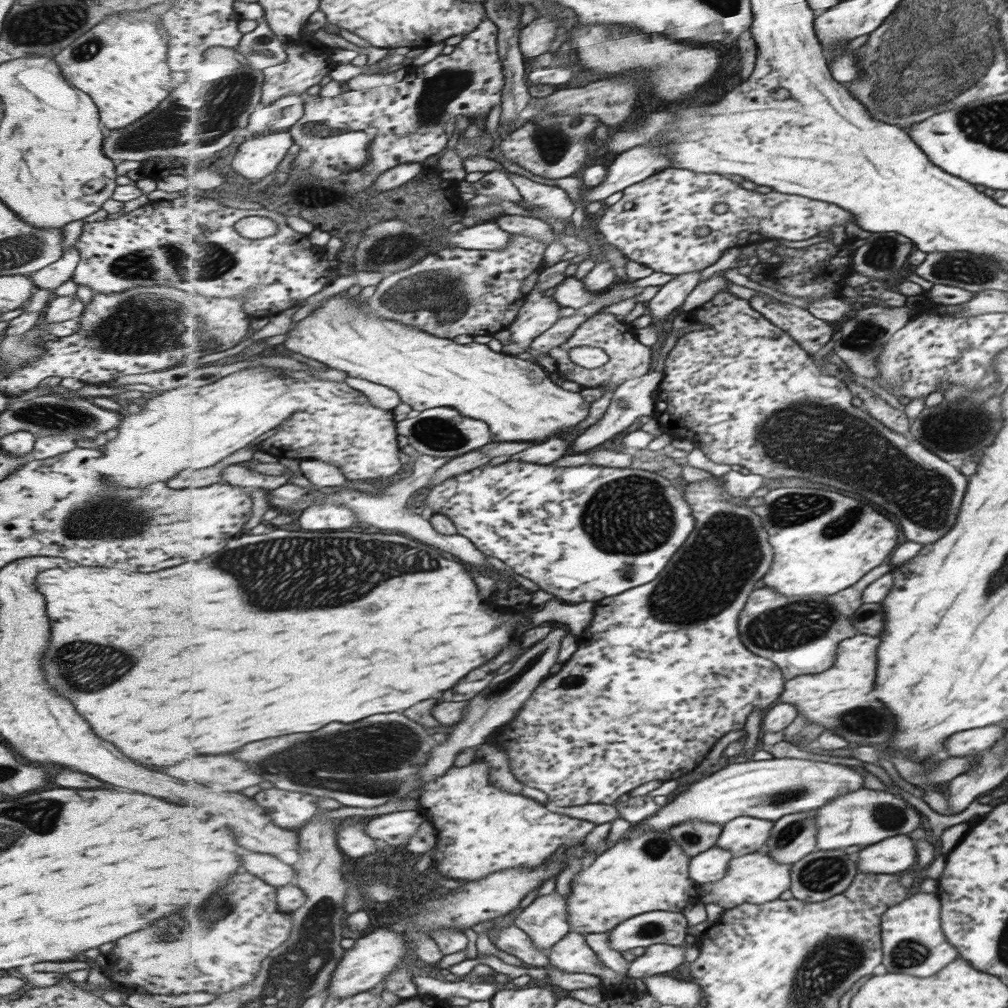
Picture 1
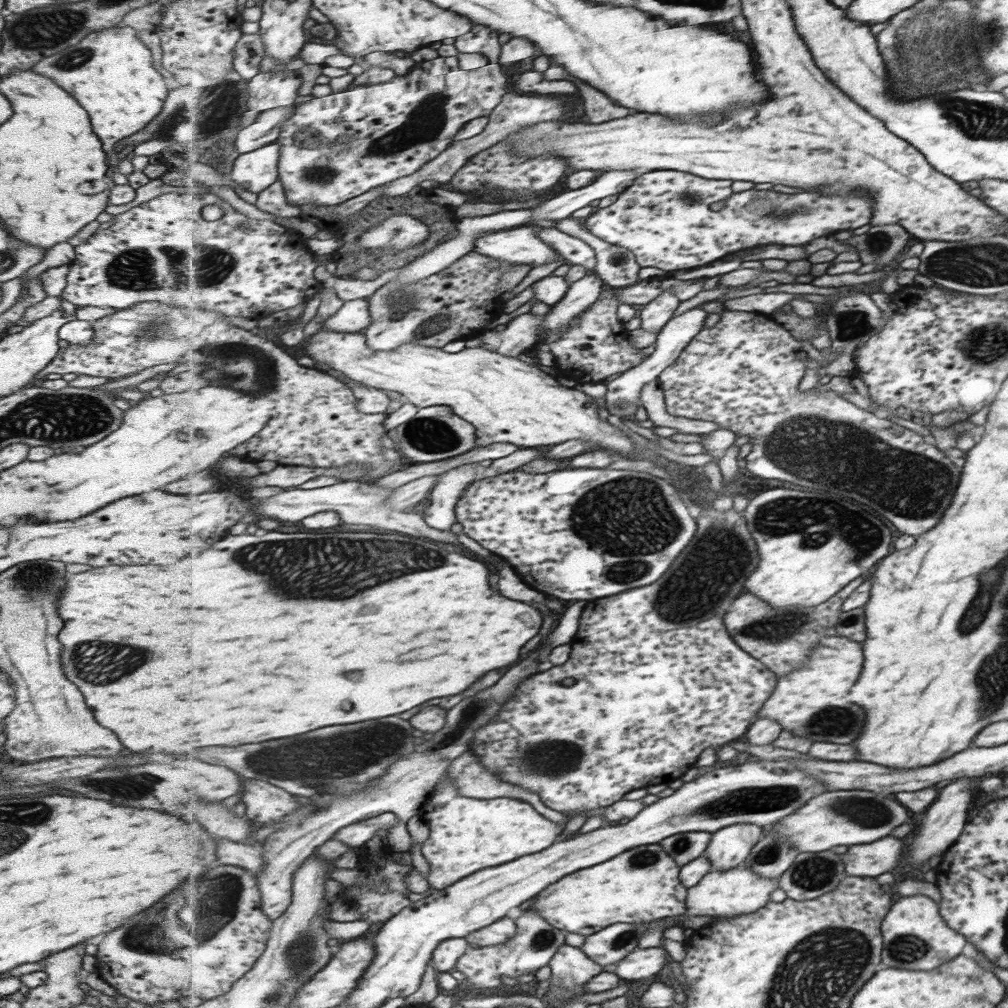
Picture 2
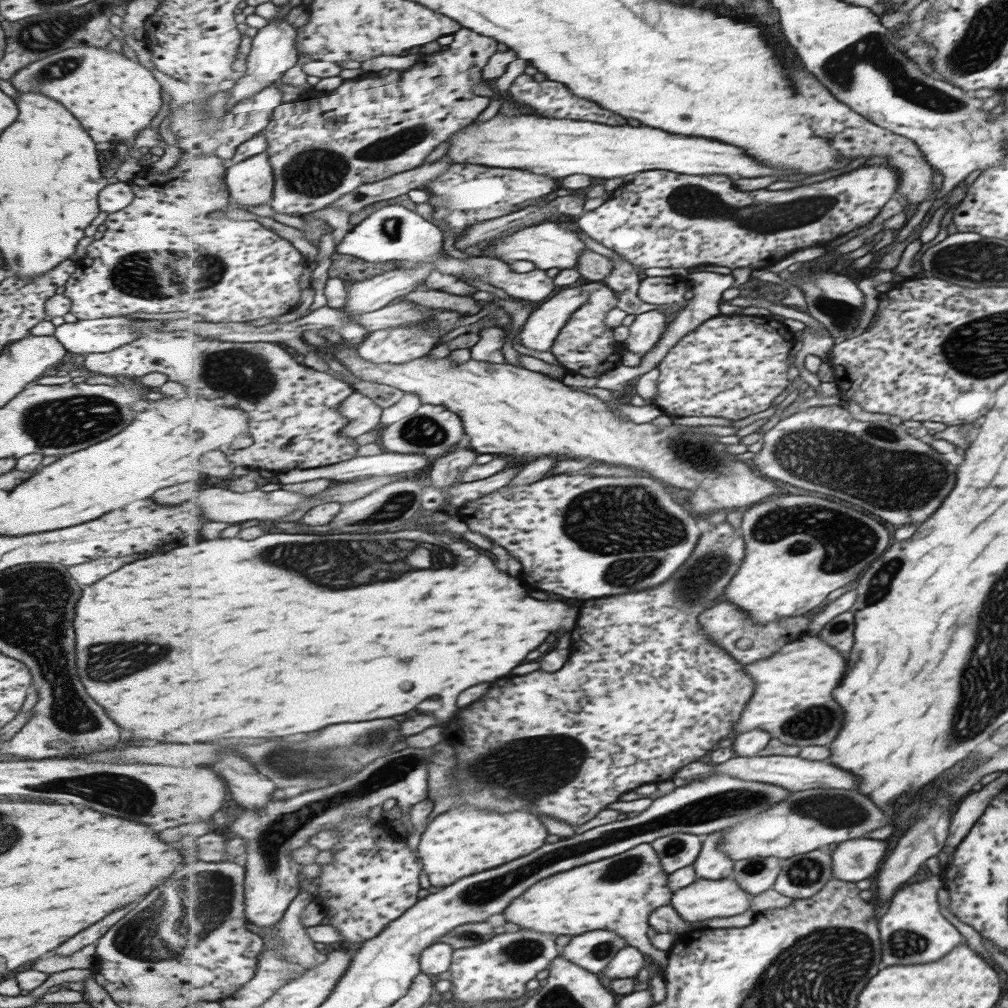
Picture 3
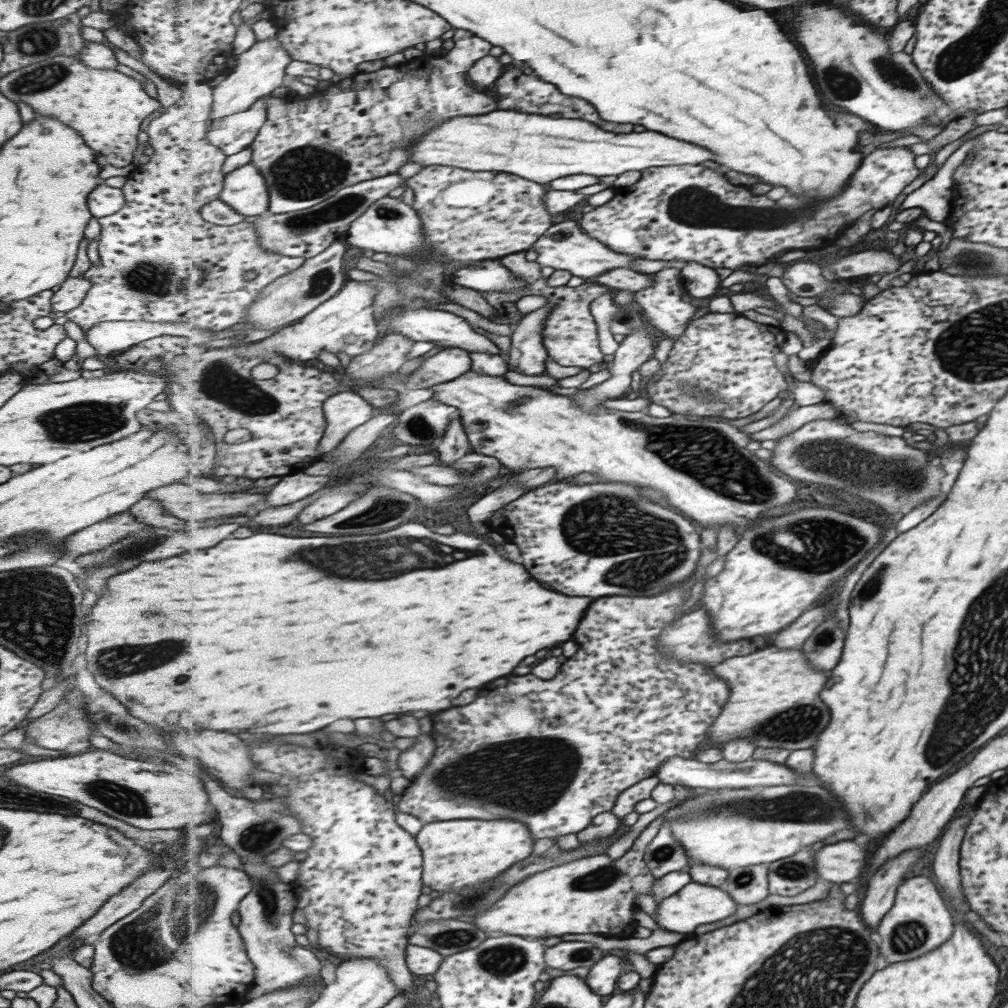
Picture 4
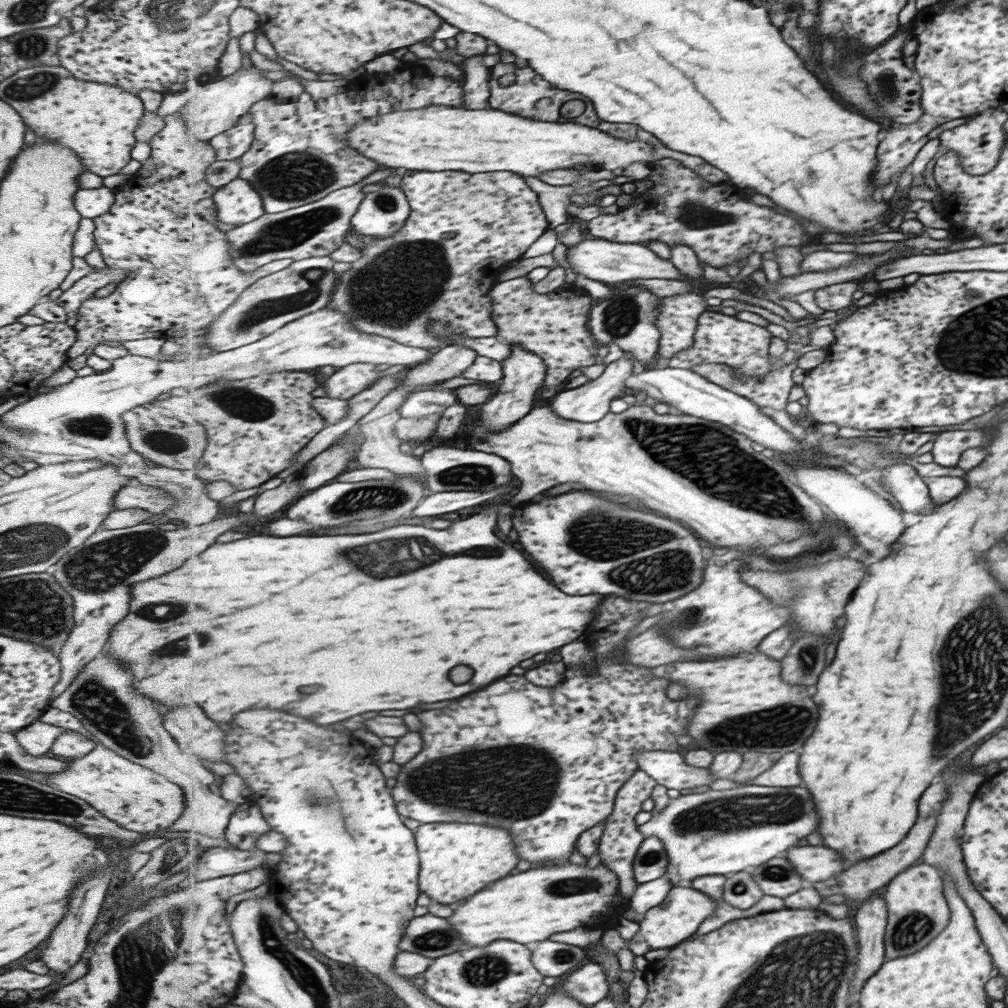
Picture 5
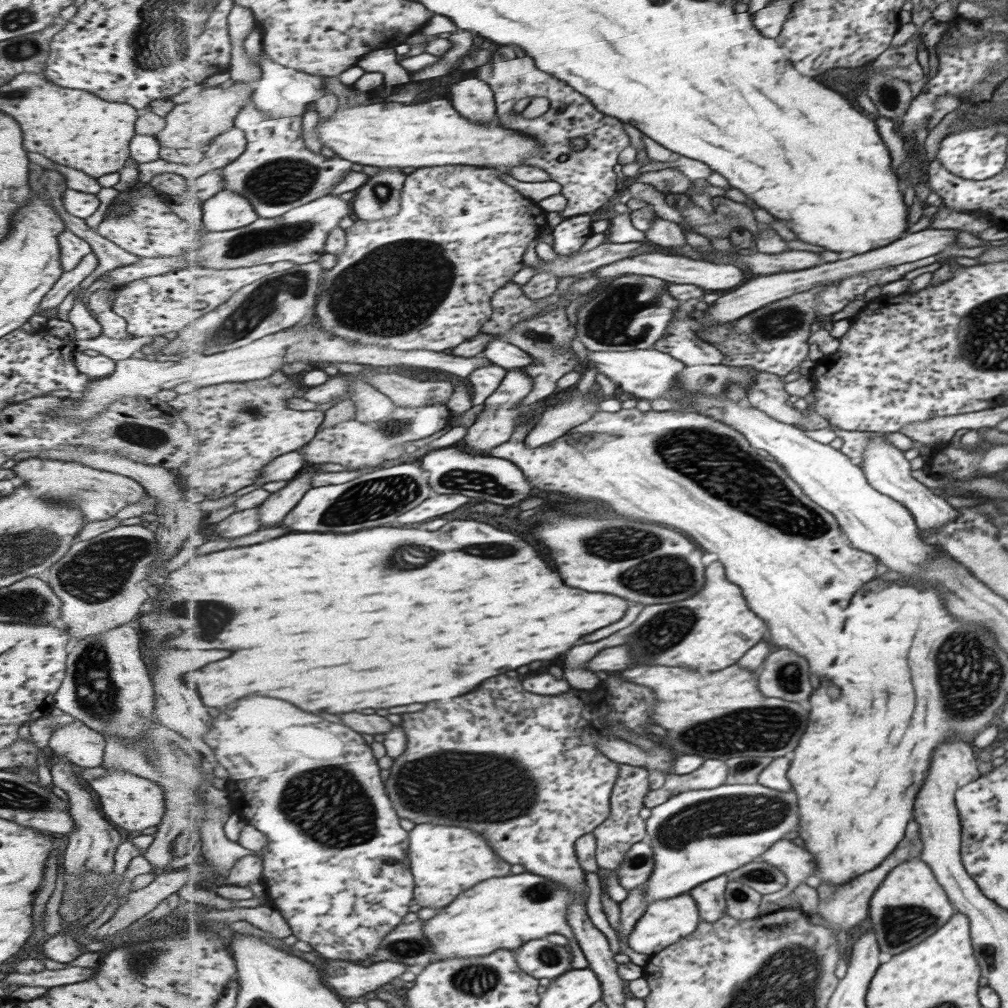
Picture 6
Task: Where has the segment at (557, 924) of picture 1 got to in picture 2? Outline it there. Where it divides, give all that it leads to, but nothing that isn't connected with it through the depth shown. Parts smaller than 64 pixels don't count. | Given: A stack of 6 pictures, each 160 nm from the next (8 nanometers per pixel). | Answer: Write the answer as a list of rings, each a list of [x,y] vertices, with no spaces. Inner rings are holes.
[[[525,910],[516,919],[517,934],[509,941],[495,946],[469,948],[459,959],[456,969],[465,975],[471,988],[479,990],[493,990],[501,988],[501,976],[515,979],[521,974],[529,974],[550,964],[551,959],[566,943],[567,932],[555,928],[539,911]]]

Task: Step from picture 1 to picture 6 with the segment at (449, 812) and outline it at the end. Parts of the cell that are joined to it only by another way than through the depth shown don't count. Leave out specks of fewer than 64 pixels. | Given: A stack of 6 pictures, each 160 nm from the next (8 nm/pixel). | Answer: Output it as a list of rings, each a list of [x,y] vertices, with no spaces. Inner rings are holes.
[[[426,823],[415,825],[409,831],[409,860],[411,872],[415,878],[415,900],[427,908],[445,908],[449,906],[459,894],[467,892],[469,888],[477,886],[489,878],[501,878],[511,875],[511,863],[489,846],[487,838],[471,828],[457,828],[457,826],[435,826]]]

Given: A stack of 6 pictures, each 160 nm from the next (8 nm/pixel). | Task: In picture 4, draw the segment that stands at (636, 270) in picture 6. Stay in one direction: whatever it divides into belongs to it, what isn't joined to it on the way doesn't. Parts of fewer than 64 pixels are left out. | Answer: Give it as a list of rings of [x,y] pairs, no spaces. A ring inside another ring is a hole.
[[[575,220],[551,226],[546,235],[541,236],[538,243],[533,244],[532,249],[538,253],[536,261],[542,267],[550,266],[555,270],[567,270],[582,279],[595,278],[615,268],[633,268],[632,264],[639,259],[639,257],[609,249],[602,241],[585,232]]]

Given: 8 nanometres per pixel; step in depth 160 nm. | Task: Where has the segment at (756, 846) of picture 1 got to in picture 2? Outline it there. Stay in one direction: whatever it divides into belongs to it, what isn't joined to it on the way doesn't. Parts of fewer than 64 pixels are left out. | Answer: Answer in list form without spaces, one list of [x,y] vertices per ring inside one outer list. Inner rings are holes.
[[[749,823],[722,828],[712,834],[711,843],[703,855],[712,860],[713,871],[735,868],[746,862],[764,832],[764,827]]]

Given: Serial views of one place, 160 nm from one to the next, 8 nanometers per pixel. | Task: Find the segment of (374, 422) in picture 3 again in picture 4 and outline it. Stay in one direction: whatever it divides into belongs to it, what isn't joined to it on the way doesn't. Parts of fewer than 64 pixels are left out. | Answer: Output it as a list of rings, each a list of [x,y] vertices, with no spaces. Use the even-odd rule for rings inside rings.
[[[351,391],[335,393],[324,405],[327,419],[326,434],[319,446],[319,455],[335,450],[349,432],[369,422],[376,412],[365,398]]]

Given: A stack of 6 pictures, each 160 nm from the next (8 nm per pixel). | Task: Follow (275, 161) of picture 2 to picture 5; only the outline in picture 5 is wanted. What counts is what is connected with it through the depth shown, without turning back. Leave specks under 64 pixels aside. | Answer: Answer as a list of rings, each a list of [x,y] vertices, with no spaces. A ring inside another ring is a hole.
[[[241,177],[219,188],[205,211],[215,222],[234,226],[257,221],[266,213],[261,194]]]

